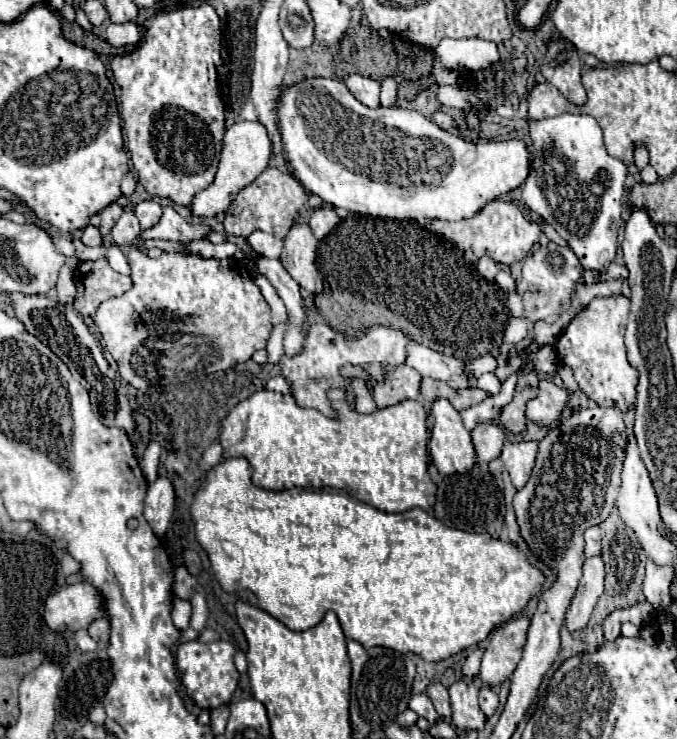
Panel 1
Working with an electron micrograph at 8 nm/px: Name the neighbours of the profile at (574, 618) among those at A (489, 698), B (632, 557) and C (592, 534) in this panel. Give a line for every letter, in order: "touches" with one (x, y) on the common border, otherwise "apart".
A: apart
B: touches (601, 595)
C: touches (594, 555)

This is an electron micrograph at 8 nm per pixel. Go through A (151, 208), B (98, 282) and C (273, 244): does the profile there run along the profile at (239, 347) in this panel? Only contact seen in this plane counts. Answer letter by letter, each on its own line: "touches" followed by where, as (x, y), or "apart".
A: touches (136, 217)
B: touches (113, 296)
C: apart

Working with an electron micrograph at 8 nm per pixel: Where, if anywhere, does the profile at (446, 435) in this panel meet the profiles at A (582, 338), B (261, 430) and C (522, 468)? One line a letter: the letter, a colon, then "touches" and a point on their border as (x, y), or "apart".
A: apart
B: touches (427, 447)
C: apart

